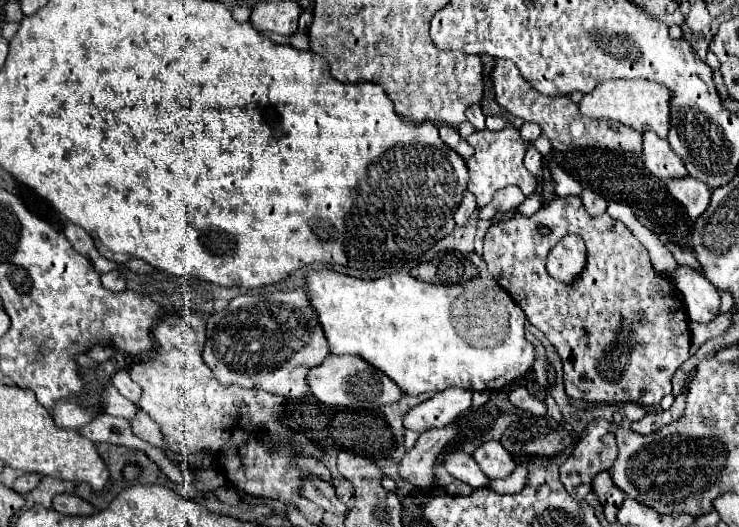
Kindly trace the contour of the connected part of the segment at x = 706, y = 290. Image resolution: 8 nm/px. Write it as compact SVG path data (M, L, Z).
M677 266L677 270L671 274L671 280L683 294L687 314L693 322L707 324L719 316L719 292L703 274L685 266Z

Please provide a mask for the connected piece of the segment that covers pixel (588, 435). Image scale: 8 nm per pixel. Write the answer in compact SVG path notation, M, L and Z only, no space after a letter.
M595 418L587 424L585 434L581 436L581 440L573 446L573 452L561 464L561 482L571 496L585 498L591 490L593 476L611 468L615 458L617 458L617 446L615 446L615 434L613 434L611 422L607 422L605 418Z

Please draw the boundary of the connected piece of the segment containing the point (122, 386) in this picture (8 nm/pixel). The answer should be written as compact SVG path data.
M121 370L121 372L117 372L117 374L113 376L113 386L115 386L125 398L129 398L131 402L139 402L141 394L143 394L143 390L139 388L139 384L135 384L125 370Z

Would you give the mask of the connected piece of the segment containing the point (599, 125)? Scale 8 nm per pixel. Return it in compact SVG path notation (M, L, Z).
M495 58L495 66L491 70L491 84L495 92L495 102L505 108L509 114L523 118L525 122L537 122L541 126L541 136L551 140L553 150L571 150L571 148L611 148L611 150L627 150L633 154L641 154L641 132L611 120L593 120L579 112L579 106L569 96L545 96L537 92L517 70L511 60Z

